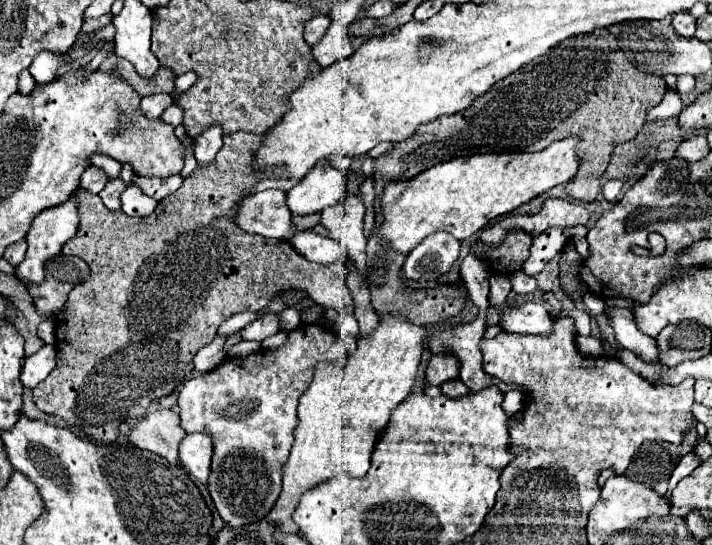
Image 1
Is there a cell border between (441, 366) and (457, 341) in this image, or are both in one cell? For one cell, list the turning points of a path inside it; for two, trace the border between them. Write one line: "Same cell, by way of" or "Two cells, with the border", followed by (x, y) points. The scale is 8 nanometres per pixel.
Two cells, with the border (433, 354), (442, 354), (445, 356), (451, 355), (457, 357), (461, 363), (461, 367), (459, 370), (459, 379)

